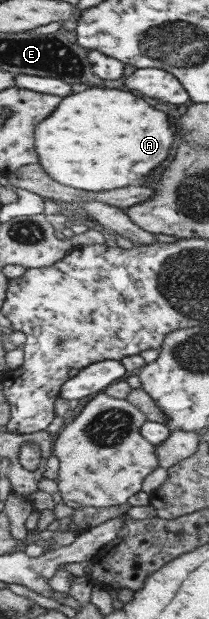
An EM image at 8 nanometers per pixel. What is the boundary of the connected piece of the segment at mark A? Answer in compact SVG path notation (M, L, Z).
M88 89L64 98L58 113L37 128L37 150L46 173L64 185L104 192L136 185L170 157L176 131L166 111L118 89Z

